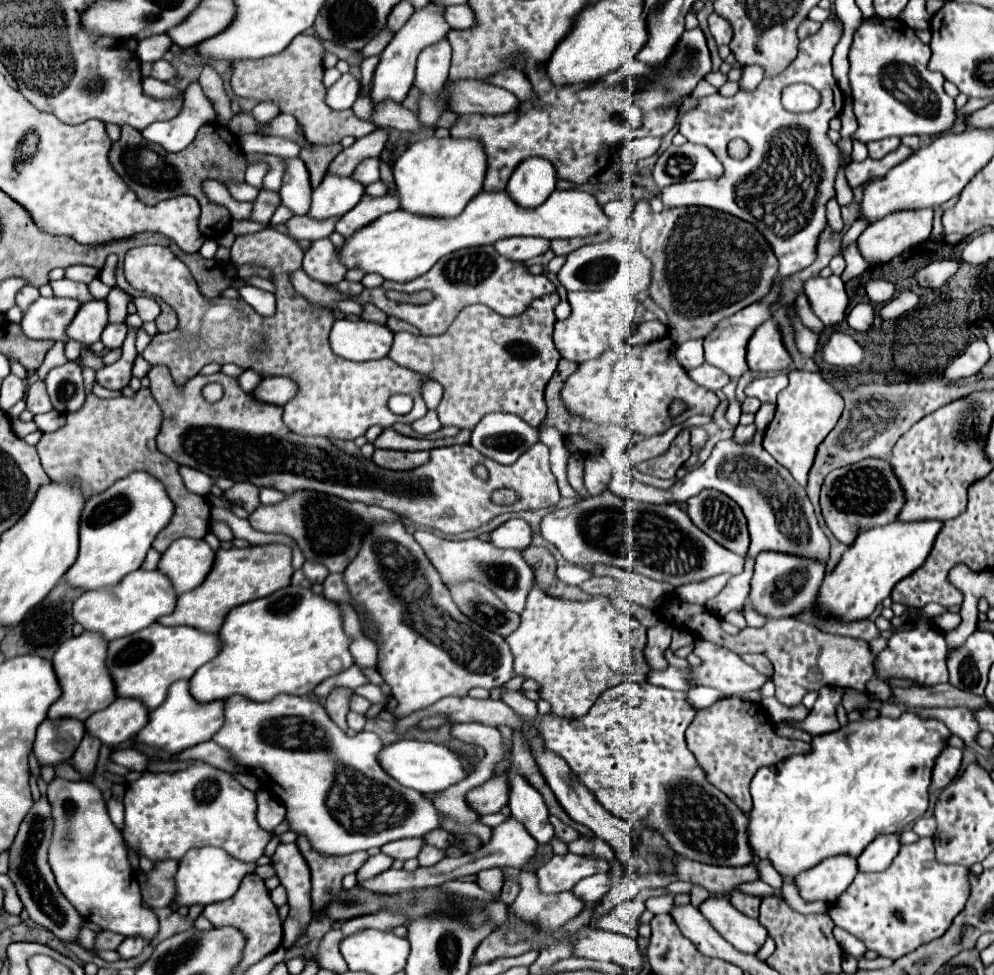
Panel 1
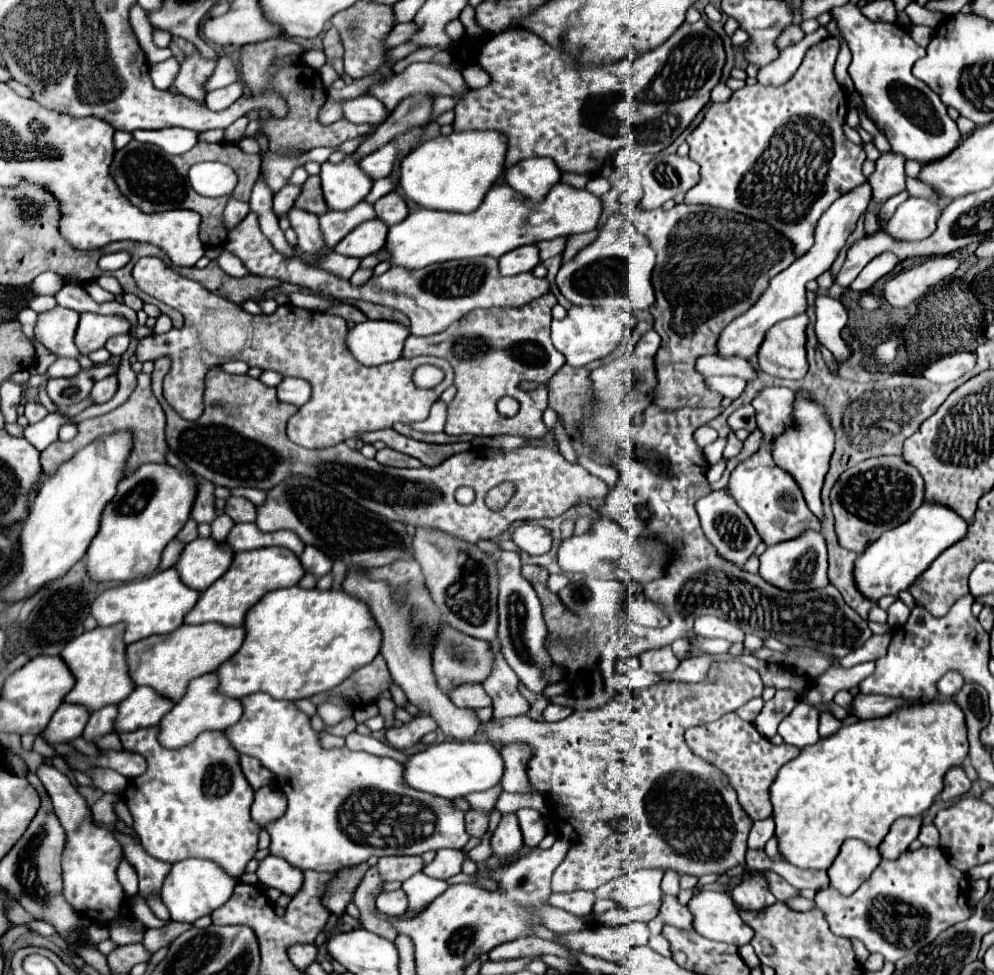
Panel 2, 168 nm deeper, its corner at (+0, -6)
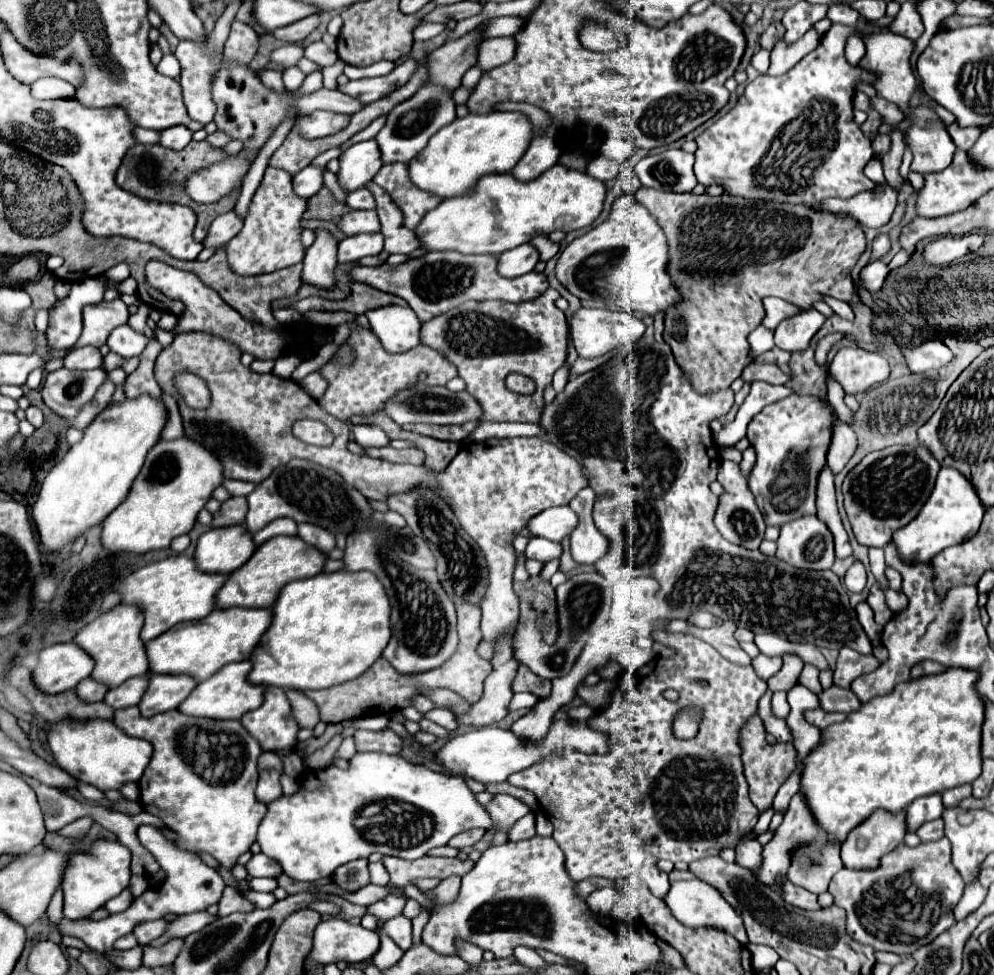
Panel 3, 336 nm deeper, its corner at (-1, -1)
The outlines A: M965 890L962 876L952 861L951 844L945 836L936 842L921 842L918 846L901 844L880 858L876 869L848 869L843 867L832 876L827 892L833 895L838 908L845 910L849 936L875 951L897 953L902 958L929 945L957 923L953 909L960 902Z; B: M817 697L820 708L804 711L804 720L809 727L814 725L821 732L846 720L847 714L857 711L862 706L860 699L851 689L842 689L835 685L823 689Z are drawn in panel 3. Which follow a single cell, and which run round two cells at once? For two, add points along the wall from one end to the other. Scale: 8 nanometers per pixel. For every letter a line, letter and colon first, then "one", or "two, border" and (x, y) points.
A: one
B: two, border (820, 708), (829, 711), (840, 711), (846, 714)

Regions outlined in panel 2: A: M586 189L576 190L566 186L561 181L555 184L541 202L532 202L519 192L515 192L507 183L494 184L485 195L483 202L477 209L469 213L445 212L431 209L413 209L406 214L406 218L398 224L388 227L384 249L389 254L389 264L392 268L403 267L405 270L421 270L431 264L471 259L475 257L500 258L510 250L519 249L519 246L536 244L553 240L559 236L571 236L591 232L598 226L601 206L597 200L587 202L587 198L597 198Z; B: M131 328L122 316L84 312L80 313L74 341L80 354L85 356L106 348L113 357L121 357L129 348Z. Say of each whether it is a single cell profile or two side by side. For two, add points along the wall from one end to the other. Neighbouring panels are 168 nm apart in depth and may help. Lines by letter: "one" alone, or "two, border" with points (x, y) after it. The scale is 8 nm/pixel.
A: one
B: two, border (128, 333), (116, 333), (104, 344), (104, 347)

